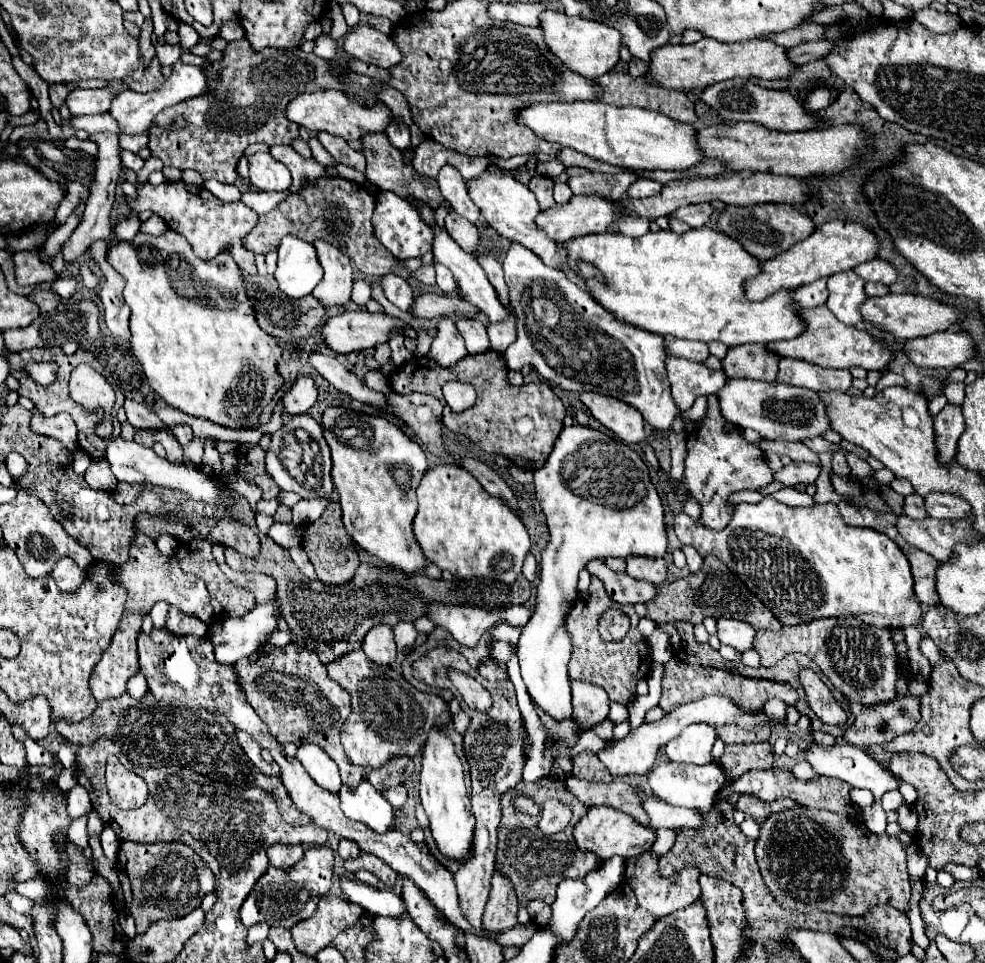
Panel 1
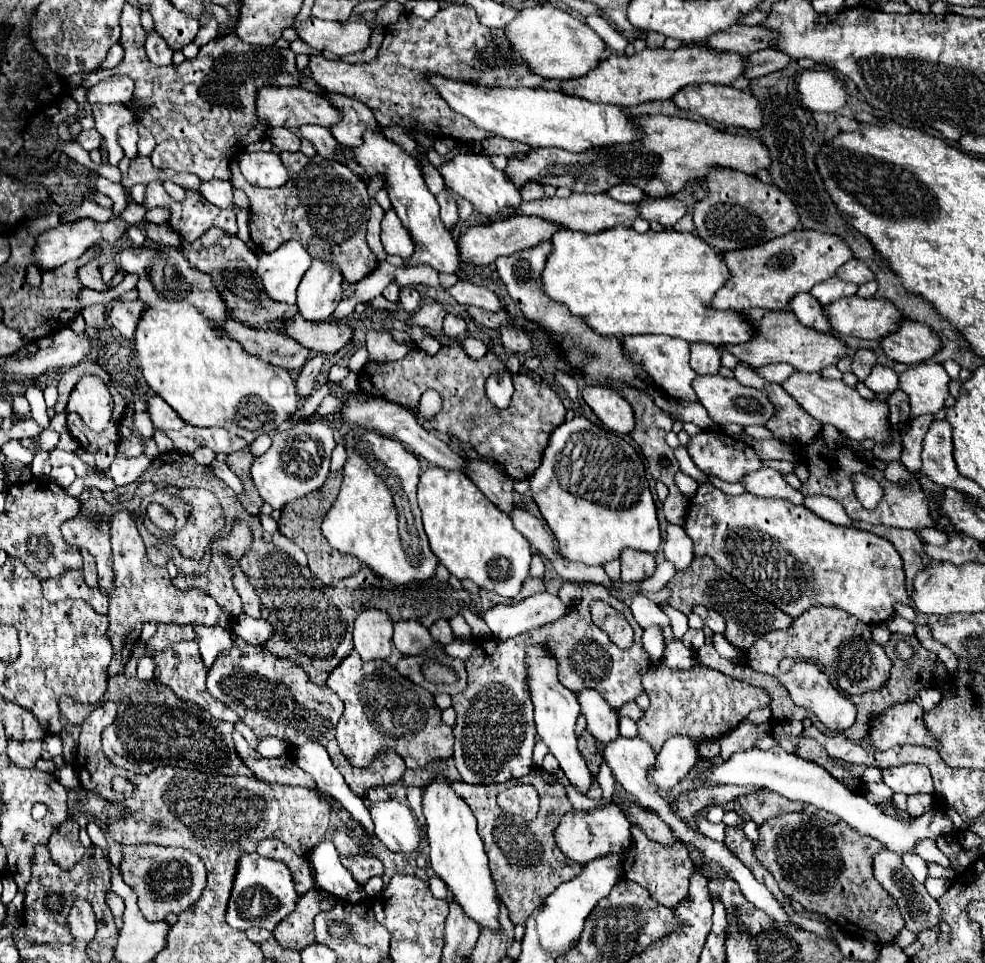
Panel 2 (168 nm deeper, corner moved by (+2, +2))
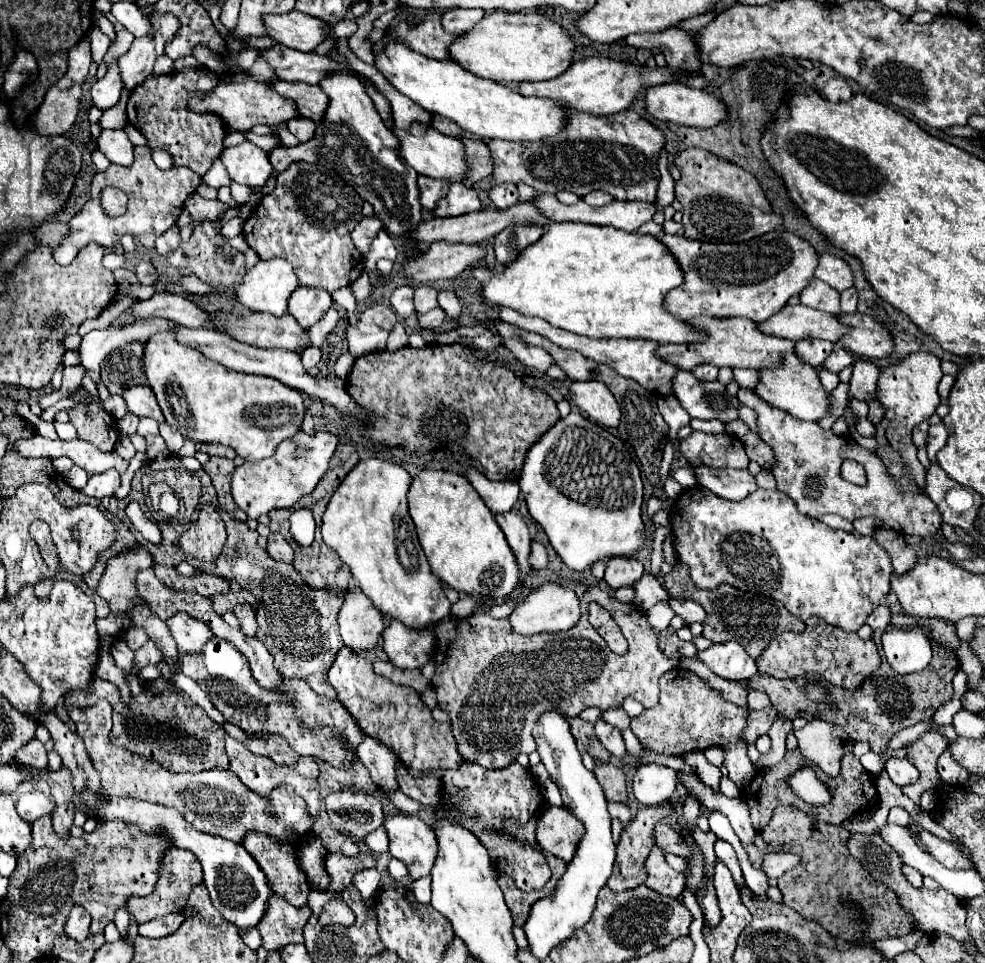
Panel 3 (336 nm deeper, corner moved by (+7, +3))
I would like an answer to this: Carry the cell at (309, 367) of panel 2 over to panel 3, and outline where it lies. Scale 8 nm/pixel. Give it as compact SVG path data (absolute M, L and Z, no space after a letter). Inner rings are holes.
M307 348L307 350L303 350L301 360L303 360L303 366L305 366L307 370L311 370L311 368L317 366L319 360L321 360L321 352L319 352L319 348Z

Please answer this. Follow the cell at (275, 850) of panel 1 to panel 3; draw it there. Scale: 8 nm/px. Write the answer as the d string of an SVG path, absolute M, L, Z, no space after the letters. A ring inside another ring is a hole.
M251 832L249 836L245 836L243 846L257 860L257 864L261 866L261 870L267 874L267 880L269 880L269 884L271 884L271 888L273 888L273 892L277 896L285 898L289 904L293 904L297 908L307 902L307 896L309 896L311 888L309 888L307 876L301 872L301 868L297 864L295 848L291 844L273 840L271 836L265 836L265 834L259 834L259 832Z

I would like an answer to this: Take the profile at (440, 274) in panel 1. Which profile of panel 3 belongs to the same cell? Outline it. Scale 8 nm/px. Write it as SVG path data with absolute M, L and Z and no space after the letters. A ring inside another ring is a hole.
M439 290L439 306L447 312L447 316L457 318L461 314L461 304L455 296L455 292L451 290Z

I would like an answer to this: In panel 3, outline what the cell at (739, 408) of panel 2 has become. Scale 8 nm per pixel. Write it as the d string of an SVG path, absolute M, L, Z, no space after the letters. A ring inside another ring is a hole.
M687 370L677 372L673 378L673 392L691 418L717 418L721 422L731 422L739 418L739 408L743 406L739 398L731 396L719 380L701 382Z

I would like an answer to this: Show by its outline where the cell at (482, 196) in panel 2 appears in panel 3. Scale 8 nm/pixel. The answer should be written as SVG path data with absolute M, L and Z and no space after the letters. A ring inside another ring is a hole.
M413 124L409 132L393 128L395 136L399 136L401 142L401 156L407 160L409 166L413 166L421 176L435 178L435 180L447 180L447 182L467 182L465 174L469 172L469 164L465 160L465 146L459 138L443 136L431 126Z

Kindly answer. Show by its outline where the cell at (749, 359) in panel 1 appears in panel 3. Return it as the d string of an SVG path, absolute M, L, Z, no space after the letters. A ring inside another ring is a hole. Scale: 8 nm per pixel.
M741 388L737 398L757 412L759 422L759 436L767 442L775 452L775 468L773 474L777 478L777 490L787 494L795 500L801 514L817 518L821 514L839 514L845 520L853 522L857 518L873 516L885 522L889 528L901 534L915 534L915 536L935 536L941 528L941 514L935 502L927 494L919 492L903 492L899 482L887 472L887 466L881 462L879 456L871 454L869 450L861 448L855 440L835 436L831 430L823 430L817 422L805 422L791 416L785 410L779 410L753 390ZM845 458L861 462L867 472L865 488L853 486L845 482L839 474L839 466Z

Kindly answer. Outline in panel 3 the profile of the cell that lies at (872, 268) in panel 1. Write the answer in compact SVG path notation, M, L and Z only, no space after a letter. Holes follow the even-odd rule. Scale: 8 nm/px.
M821 254L819 266L815 270L815 278L827 282L831 288L843 292L849 286L853 286L853 272L849 264L833 254Z

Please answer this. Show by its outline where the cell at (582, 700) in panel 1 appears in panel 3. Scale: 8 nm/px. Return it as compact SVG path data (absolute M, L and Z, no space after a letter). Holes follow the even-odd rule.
M599 718L595 722L595 734L597 738L601 740L601 744L615 756L615 758L621 758L627 750L625 750L625 742L623 742L623 736L621 736L621 730L607 724L603 718Z

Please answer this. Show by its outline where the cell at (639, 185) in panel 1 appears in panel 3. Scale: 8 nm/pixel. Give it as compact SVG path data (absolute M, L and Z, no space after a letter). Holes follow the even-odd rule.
M591 192L591 194L583 196L583 200L585 200L589 206L605 206L605 204L613 202L615 198L613 198L611 194L607 194L607 192Z

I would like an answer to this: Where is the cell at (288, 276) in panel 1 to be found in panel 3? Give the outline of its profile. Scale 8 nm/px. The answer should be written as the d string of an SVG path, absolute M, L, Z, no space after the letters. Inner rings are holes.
M269 258L269 260L259 260L253 268L247 270L243 276L243 284L237 286L237 300L247 306L249 310L255 312L271 312L275 316L281 316L287 310L287 298L291 292L299 286L297 274L285 258Z

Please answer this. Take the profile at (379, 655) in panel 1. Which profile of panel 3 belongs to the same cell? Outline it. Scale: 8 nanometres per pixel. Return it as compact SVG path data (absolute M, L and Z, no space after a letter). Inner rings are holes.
M347 592L337 622L345 646L355 652L373 650L385 628L383 614L363 592Z

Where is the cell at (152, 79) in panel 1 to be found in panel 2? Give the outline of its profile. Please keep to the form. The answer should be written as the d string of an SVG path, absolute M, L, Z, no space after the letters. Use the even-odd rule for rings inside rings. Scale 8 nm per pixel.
M124 5L120 13L120 45L124 47L124 59L114 69L98 69L88 75L88 79L82 83L82 87L92 87L98 81L106 79L108 75L122 75L128 73L134 83L134 101L142 103L142 125L154 135L156 149L152 151L152 165L160 169L172 169L176 173L194 173L202 181L210 179L230 179L228 163L240 155L242 147L264 141L266 139L266 125L260 123L256 117L256 93L262 85L298 85L300 71L296 69L294 53L290 49L280 49L276 45L272 47L256 47L242 43L236 35L220 37L204 45L194 59L186 59L182 65L168 65L168 67L156 67L144 51L144 29L140 25L140 15L134 7Z

